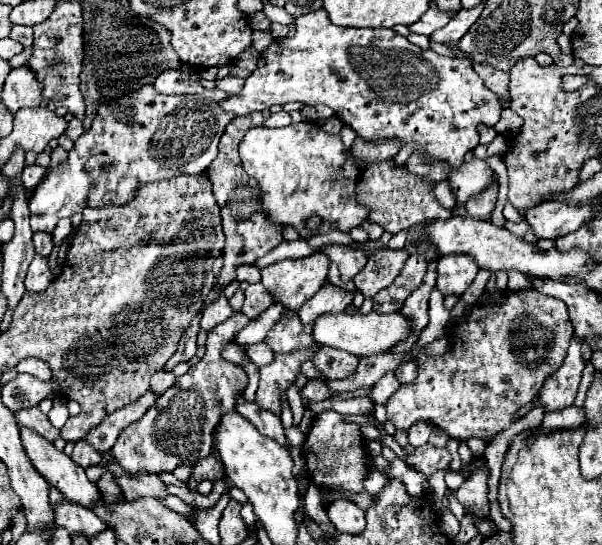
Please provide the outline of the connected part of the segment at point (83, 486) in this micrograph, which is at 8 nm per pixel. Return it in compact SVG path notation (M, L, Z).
M21 428L21 440L23 440L23 446L25 446L25 452L29 456L29 460L33 462L33 466L37 468L37 472L41 472L41 476L53 484L55 488L59 488L59 492L75 502L75 504L81 504L85 508L91 508L97 500L99 500L99 490L97 490L97 484L89 482L89 478L85 476L85 470L77 464L73 464L73 460L65 454L65 452L59 452L55 450L55 446L51 442L47 442L45 438L41 438L35 430L29 430L29 428Z

